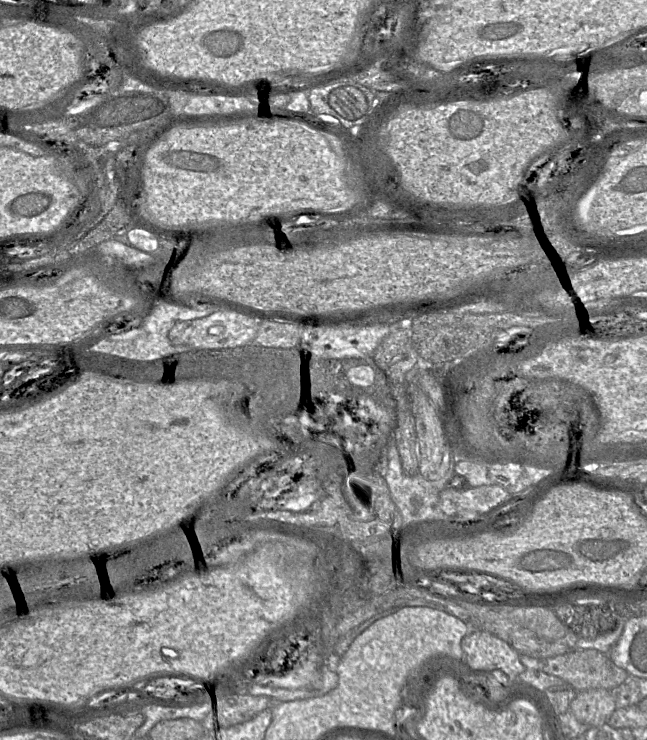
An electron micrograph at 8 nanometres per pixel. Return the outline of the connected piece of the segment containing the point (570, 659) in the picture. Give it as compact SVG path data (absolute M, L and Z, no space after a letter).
M575 649L540 660L544 671L561 678L575 691L612 690L629 677L627 671L615 665L608 654L594 649Z

